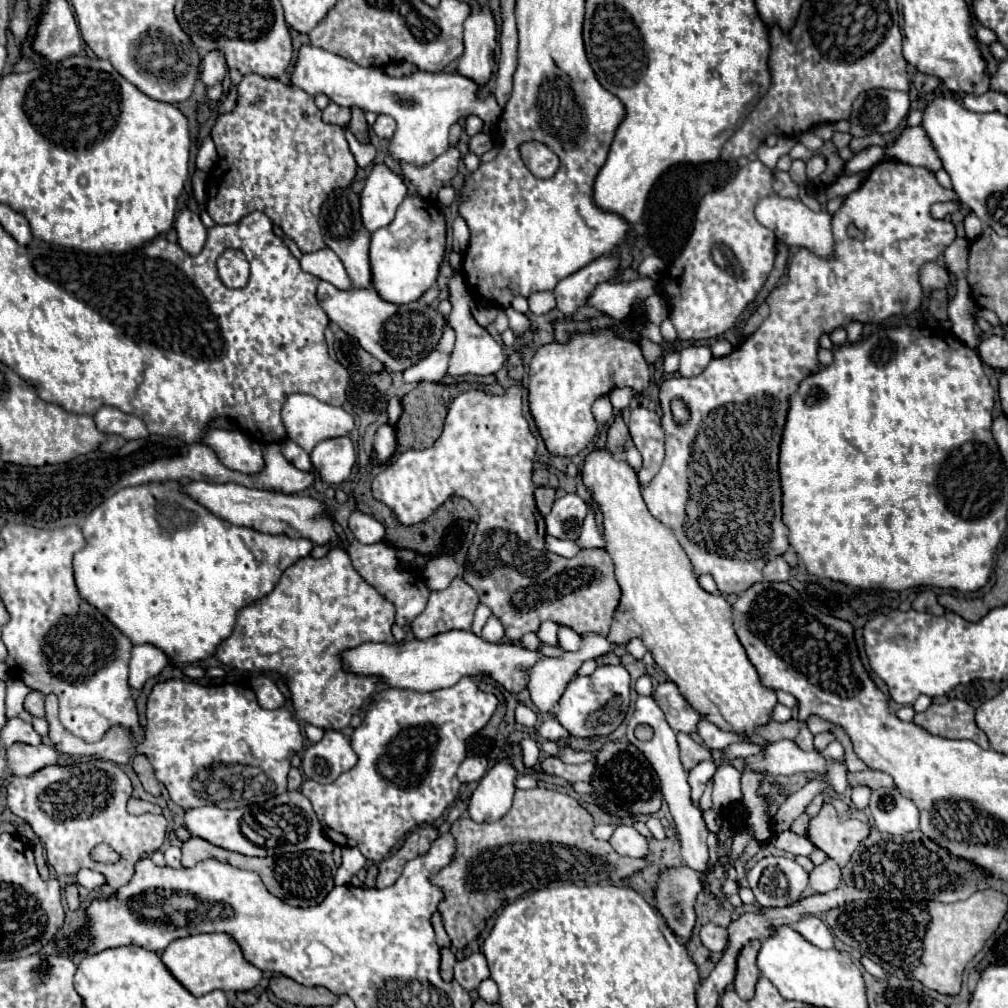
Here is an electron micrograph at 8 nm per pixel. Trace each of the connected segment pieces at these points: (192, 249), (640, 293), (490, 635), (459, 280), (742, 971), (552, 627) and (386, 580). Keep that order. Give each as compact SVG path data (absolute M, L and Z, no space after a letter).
M183 208L175 220L175 230L179 236L179 244L185 252L189 252L191 256L201 252L201 248L207 240L207 228L203 226L197 212Z
M637 278L625 284L605 282L599 284L589 298L589 306L605 312L615 320L625 320L631 314L631 304L641 298L647 300L651 294L657 292L657 284L651 278Z
M491 616L491 618L487 620L487 624L483 626L481 638L483 638L485 642L503 642L503 638L505 638L503 626L501 626L501 622L499 622L495 616Z
M453 272L451 278L449 278L449 296L447 300L451 302L453 310L451 310L451 316L449 316L449 324L453 326L455 334L457 334L457 342L455 342L455 348L451 352L451 360L449 360L449 370L447 374L449 376L465 376L465 374L477 374L477 376L487 376L487 374L495 374L497 370L503 368L505 364L505 354L503 354L503 348L497 340L491 338L491 334L479 326L470 312L470 301L473 298L471 289L465 284L465 278L461 276L461 272Z
M751 940L749 944L745 944L745 948L741 948L739 956L737 956L737 968L735 968L735 992L743 998L743 1000L751 1000L755 994L755 984L759 978L759 968L755 964L757 952L761 948L759 940Z
M545 622L545 624L541 624L541 628L537 630L537 638L543 642L543 644L549 644L549 646L553 646L553 644L557 644L557 624L553 624L553 622Z
M353 540L347 548L347 554L353 562L353 568L383 596L387 598L389 602L395 604L397 608L397 618L395 622L399 626L407 626L413 622L415 616L419 616L425 606L427 606L427 598L429 598L429 588L427 584L423 582L423 578L413 578L409 572L405 570L399 570L399 562L397 562L397 556L395 556L395 548L385 544L385 542L377 542L377 544L361 544L357 540Z

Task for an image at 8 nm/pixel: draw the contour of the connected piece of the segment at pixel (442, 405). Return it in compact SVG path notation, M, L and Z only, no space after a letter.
M421 382L415 390L411 390L403 398L403 414L395 426L397 432L397 454L409 448L429 448L443 430L443 420L447 416L449 404L453 398L457 398L461 392L467 390L467 384L431 384L431 382Z

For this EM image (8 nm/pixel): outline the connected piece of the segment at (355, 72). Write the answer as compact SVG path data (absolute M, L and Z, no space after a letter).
M301 46L299 62L293 70L291 82L303 88L309 94L327 94L339 106L357 106L361 110L373 110L375 114L389 114L397 122L397 131L389 142L389 154L397 162L409 164L429 164L441 152L449 148L449 128L453 122L461 120L467 114L479 116L485 124L497 122L501 116L501 108L495 96L487 96L485 100L477 98L477 84L469 78L463 78L453 72L415 72L403 78L391 78L383 74L379 68L363 68L355 62L341 58L333 52Z

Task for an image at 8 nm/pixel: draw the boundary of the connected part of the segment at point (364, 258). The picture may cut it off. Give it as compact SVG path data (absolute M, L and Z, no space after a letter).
M351 188L333 190L321 208L319 226L325 238L325 244L341 258L351 286L355 288L371 288L371 266L369 266L369 232L363 228L361 212L359 212L359 196Z

